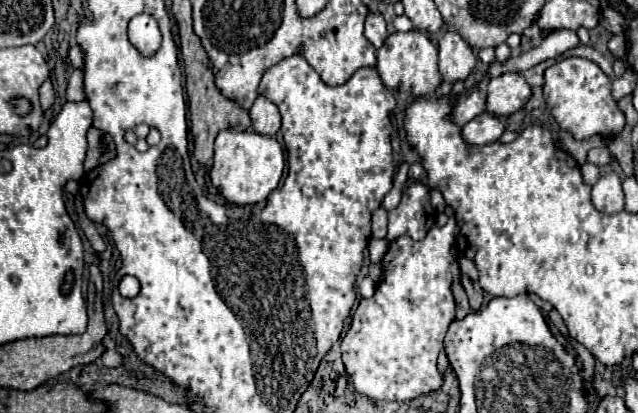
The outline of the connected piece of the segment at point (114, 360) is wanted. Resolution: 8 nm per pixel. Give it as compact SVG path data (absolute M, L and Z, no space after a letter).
M106 336L103 339L103 345L105 346L105 352L103 353L101 359L105 366L121 366L123 358L121 354L116 350L116 343L111 338L111 336Z

